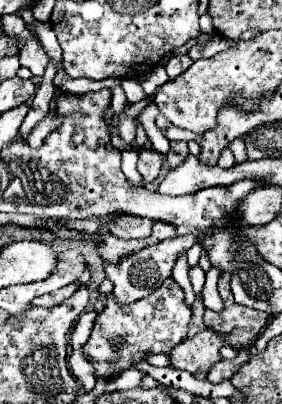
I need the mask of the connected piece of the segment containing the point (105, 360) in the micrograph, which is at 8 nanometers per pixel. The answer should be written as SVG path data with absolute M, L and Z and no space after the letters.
M168 278L156 292L134 304L118 304L114 296L108 294L106 308L98 314L94 322L94 330L84 346L84 354L94 356L92 364L96 368L96 376L112 376L144 360L144 354L164 354L180 344L186 338L188 324L190 308L184 304L184 294L174 278Z

